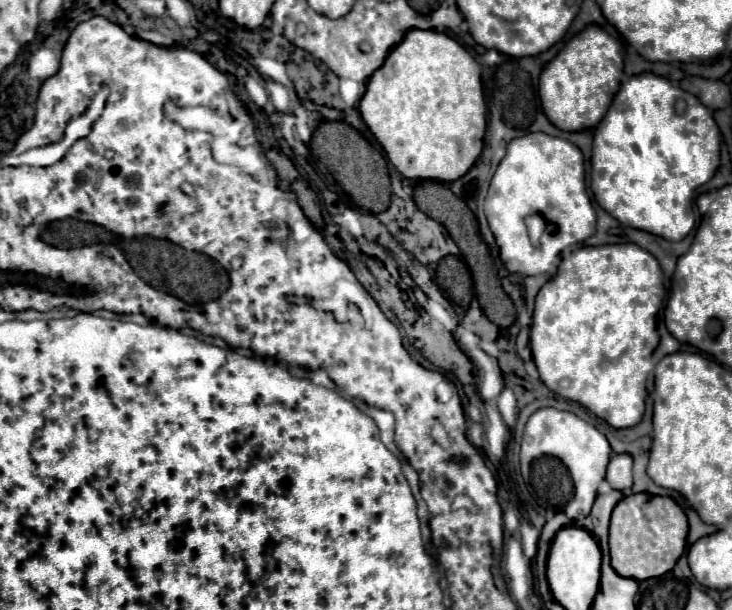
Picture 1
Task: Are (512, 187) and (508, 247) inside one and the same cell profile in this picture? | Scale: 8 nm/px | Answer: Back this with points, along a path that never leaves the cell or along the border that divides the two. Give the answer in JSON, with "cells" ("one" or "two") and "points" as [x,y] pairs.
{"cells":"one","points":[[510,216]]}

